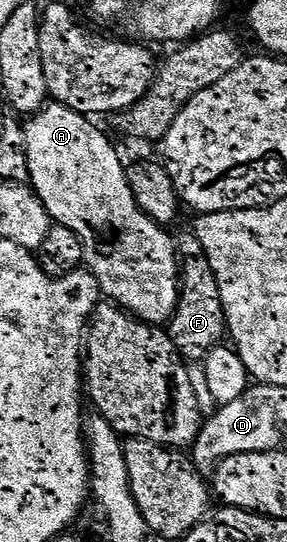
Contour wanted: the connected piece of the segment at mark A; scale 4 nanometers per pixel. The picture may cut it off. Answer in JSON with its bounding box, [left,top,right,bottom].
[23,103,180,323]

